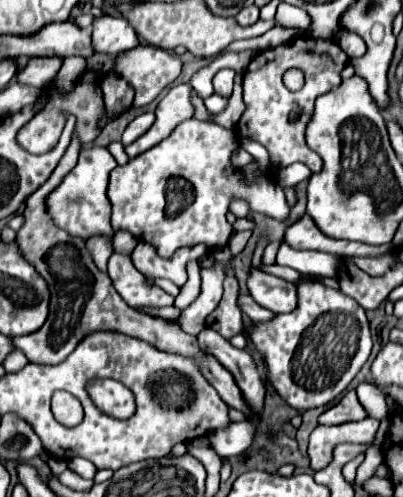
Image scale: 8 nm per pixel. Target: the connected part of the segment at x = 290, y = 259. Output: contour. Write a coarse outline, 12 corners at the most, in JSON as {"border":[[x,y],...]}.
{"border":[[278,250],[276,264],[300,274],[336,276],[340,256],[294,250]]}

